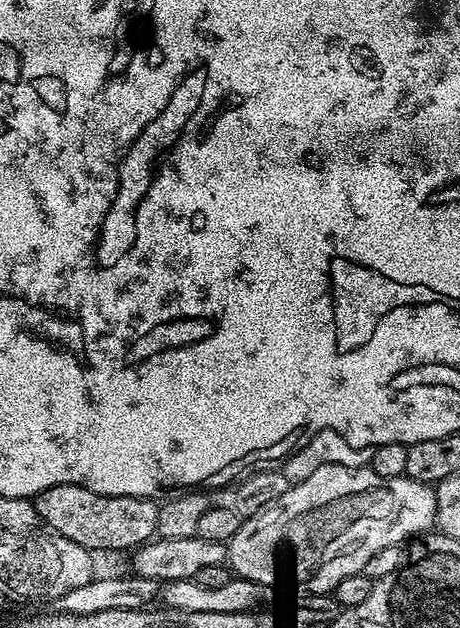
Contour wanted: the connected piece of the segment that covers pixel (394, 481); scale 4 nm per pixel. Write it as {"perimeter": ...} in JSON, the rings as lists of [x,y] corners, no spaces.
{"perimeter":[[[322,464],[317,470],[313,470],[313,474],[309,474],[309,478],[305,478],[305,482],[290,485],[287,492],[281,494],[281,498],[277,498],[272,504],[262,508],[260,512],[254,512],[240,523],[237,534],[233,534],[233,538],[227,544],[226,563],[231,564],[232,570],[236,572],[232,573],[238,579],[246,581],[248,585],[260,584],[263,588],[284,588],[285,591],[295,596],[321,596],[334,593],[341,578],[349,578],[353,574],[362,572],[365,562],[369,562],[369,558],[373,558],[377,550],[385,550],[385,546],[394,544],[402,545],[403,540],[409,539],[410,536],[415,536],[418,532],[427,532],[435,527],[435,488],[432,485],[410,480],[406,474],[397,478],[381,478],[381,474],[373,474],[369,466],[350,468],[349,466]]]}

